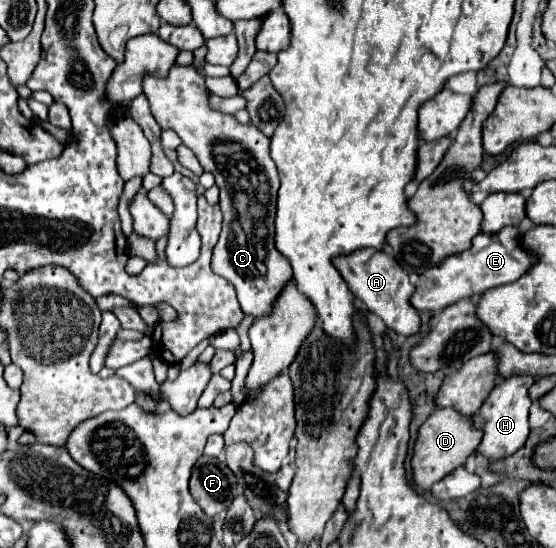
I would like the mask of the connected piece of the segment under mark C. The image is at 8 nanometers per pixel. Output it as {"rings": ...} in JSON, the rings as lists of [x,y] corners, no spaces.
{"rings":[[[189,64],[189,66],[173,66],[171,72],[169,72],[169,78],[165,78],[165,80],[161,80],[161,78],[145,78],[145,80],[143,80],[143,94],[149,98],[151,114],[155,116],[155,120],[159,122],[159,126],[161,126],[161,128],[173,128],[173,130],[179,134],[179,138],[183,140],[183,144],[195,152],[195,156],[197,156],[197,160],[201,162],[203,170],[205,170],[205,172],[211,172],[211,174],[215,176],[215,184],[217,184],[219,190],[221,190],[219,206],[221,206],[221,212],[223,212],[223,230],[221,230],[219,242],[217,242],[217,246],[215,246],[215,250],[213,250],[213,260],[211,260],[213,272],[217,272],[219,276],[227,278],[227,280],[237,288],[237,300],[239,300],[241,310],[243,310],[245,314],[251,314],[251,316],[265,316],[265,314],[269,314],[269,312],[271,312],[271,304],[273,304],[275,298],[279,296],[279,292],[281,292],[281,288],[285,286],[285,282],[291,278],[291,266],[287,264],[287,258],[285,258],[285,256],[279,256],[279,252],[275,252],[275,224],[273,224],[273,222],[275,222],[275,202],[277,202],[279,178],[277,178],[275,162],[273,162],[271,156],[269,156],[269,144],[271,144],[271,140],[269,140],[267,136],[263,136],[263,132],[259,132],[259,128],[255,128],[253,124],[251,124],[251,126],[243,126],[243,124],[237,122],[235,116],[213,110],[213,108],[207,104],[207,100],[209,100],[209,88],[207,88],[207,84],[205,84],[205,76],[203,76],[193,64]]]}

